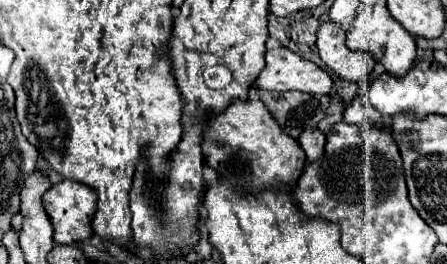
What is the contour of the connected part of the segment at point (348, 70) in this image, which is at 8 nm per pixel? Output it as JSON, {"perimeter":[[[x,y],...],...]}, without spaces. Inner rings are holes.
{"perimeter":[[[334,22],[320,26],[316,46],[322,62],[342,82],[360,82],[374,66],[374,58],[370,54],[356,54],[346,48],[346,34]]]}

